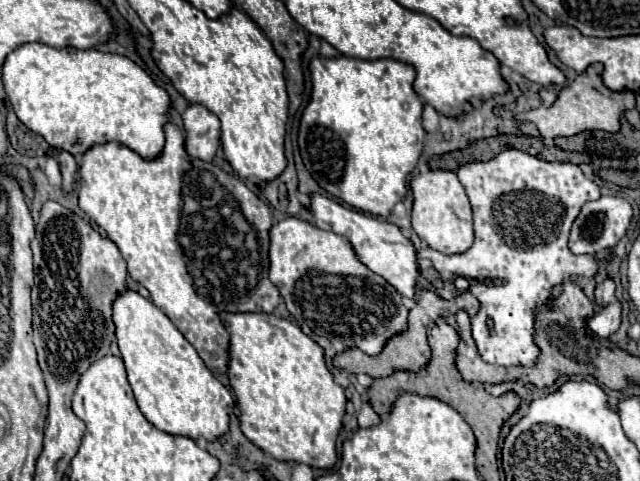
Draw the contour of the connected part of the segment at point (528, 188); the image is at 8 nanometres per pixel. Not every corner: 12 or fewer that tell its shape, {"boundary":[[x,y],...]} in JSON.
{"boundary":[[517,149],[457,177],[475,221],[461,255],[419,251],[483,285],[483,361],[533,367],[537,311],[593,255],[569,231],[599,185]]}

